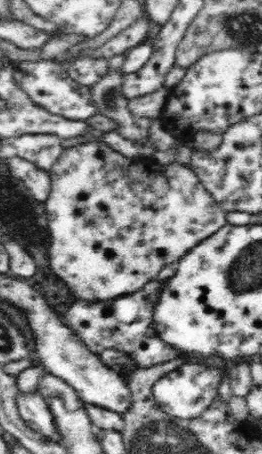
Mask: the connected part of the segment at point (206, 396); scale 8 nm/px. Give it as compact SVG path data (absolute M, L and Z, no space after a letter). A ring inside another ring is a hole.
M186 362L176 367L170 374L156 378L151 391L159 408L172 417L179 417L181 420L190 420L200 417L205 409L208 409L213 401L219 396L219 385L227 369L218 362L216 365L204 365L199 363Z

